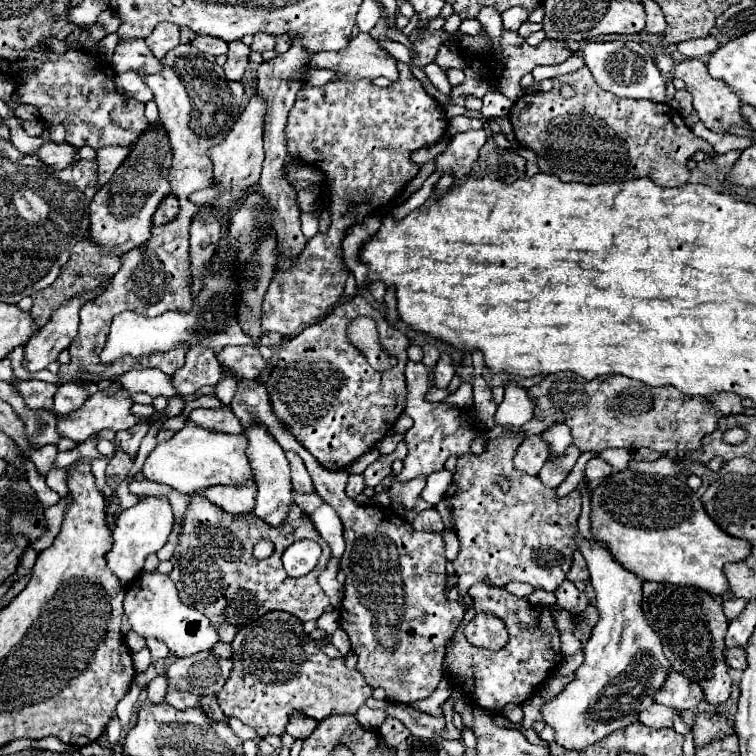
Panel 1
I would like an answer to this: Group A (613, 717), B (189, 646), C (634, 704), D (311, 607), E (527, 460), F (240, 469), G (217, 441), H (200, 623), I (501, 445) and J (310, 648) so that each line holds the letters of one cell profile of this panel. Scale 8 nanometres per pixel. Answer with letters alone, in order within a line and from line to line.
A C
B H
D
E
F G
I
J

